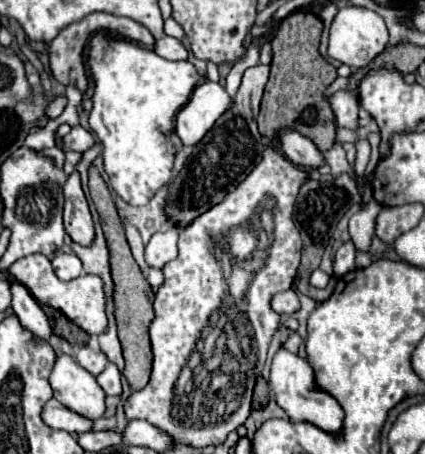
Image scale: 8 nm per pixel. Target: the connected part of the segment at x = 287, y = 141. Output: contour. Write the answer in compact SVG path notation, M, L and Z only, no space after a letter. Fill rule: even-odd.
M281 131L279 137L281 137L283 155L291 163L299 167L311 167L311 169L319 169L325 165L323 153L317 149L317 145L311 139L303 137L297 131Z

